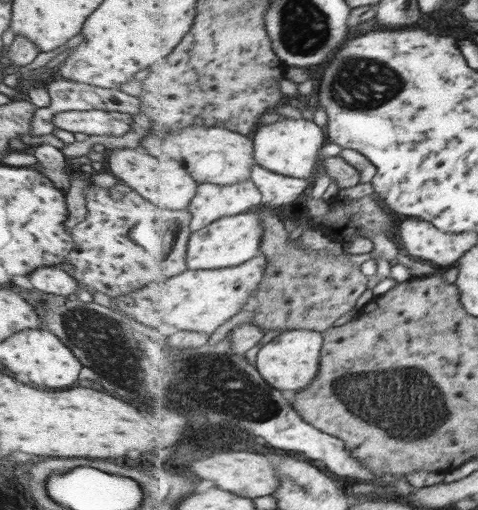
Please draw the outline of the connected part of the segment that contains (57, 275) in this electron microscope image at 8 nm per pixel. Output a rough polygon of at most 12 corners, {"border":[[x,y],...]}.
{"border":[[62,266],[36,267],[26,275],[33,288],[66,296],[79,293]]}

